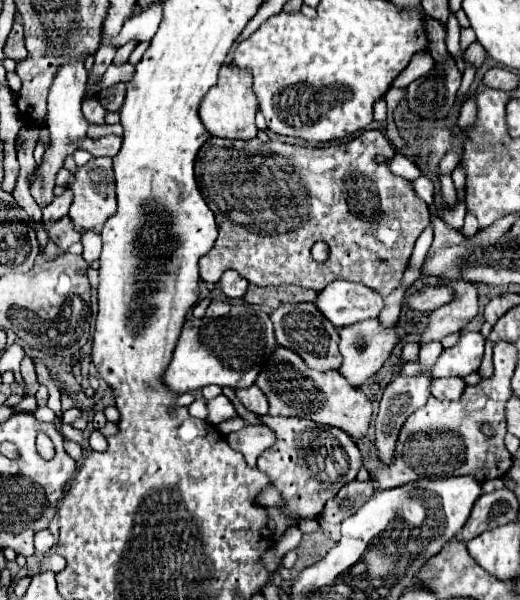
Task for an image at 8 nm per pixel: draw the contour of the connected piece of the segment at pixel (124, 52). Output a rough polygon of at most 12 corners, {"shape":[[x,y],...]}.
{"shape":[[130,41],[118,49],[114,57],[114,65],[124,65],[130,53],[138,45],[136,41]]}

